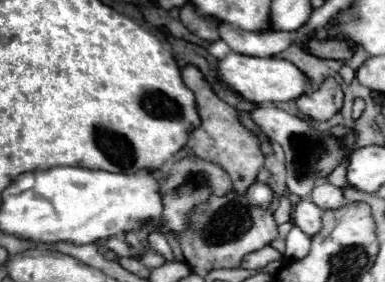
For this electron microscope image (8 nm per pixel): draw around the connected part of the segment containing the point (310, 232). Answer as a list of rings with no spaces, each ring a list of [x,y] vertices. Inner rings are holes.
[[[301,200],[293,208],[293,224],[299,226],[309,238],[313,238],[315,234],[321,232],[321,228],[323,228],[321,216],[323,216],[323,210],[317,208],[317,204],[313,204],[311,200]]]

